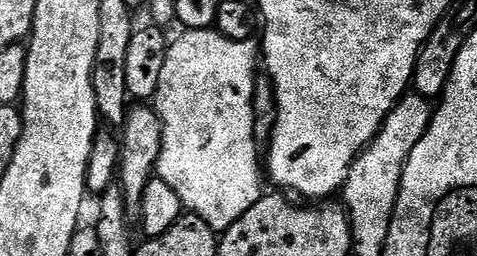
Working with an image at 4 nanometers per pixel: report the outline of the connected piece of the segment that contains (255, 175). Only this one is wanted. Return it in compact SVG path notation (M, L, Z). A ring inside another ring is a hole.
M184 29L181 32L176 40L173 38L168 44L165 65L154 96L154 110L164 127L155 174L166 181L174 193L178 193L191 214L202 217L202 221L206 221L213 231L223 233L230 229L230 225L234 225L234 221L238 221L238 217L242 217L242 213L246 213L246 209L259 201L265 190L262 159L256 156L258 146L254 139L252 108L258 74L258 47L252 41L234 41L215 29Z

